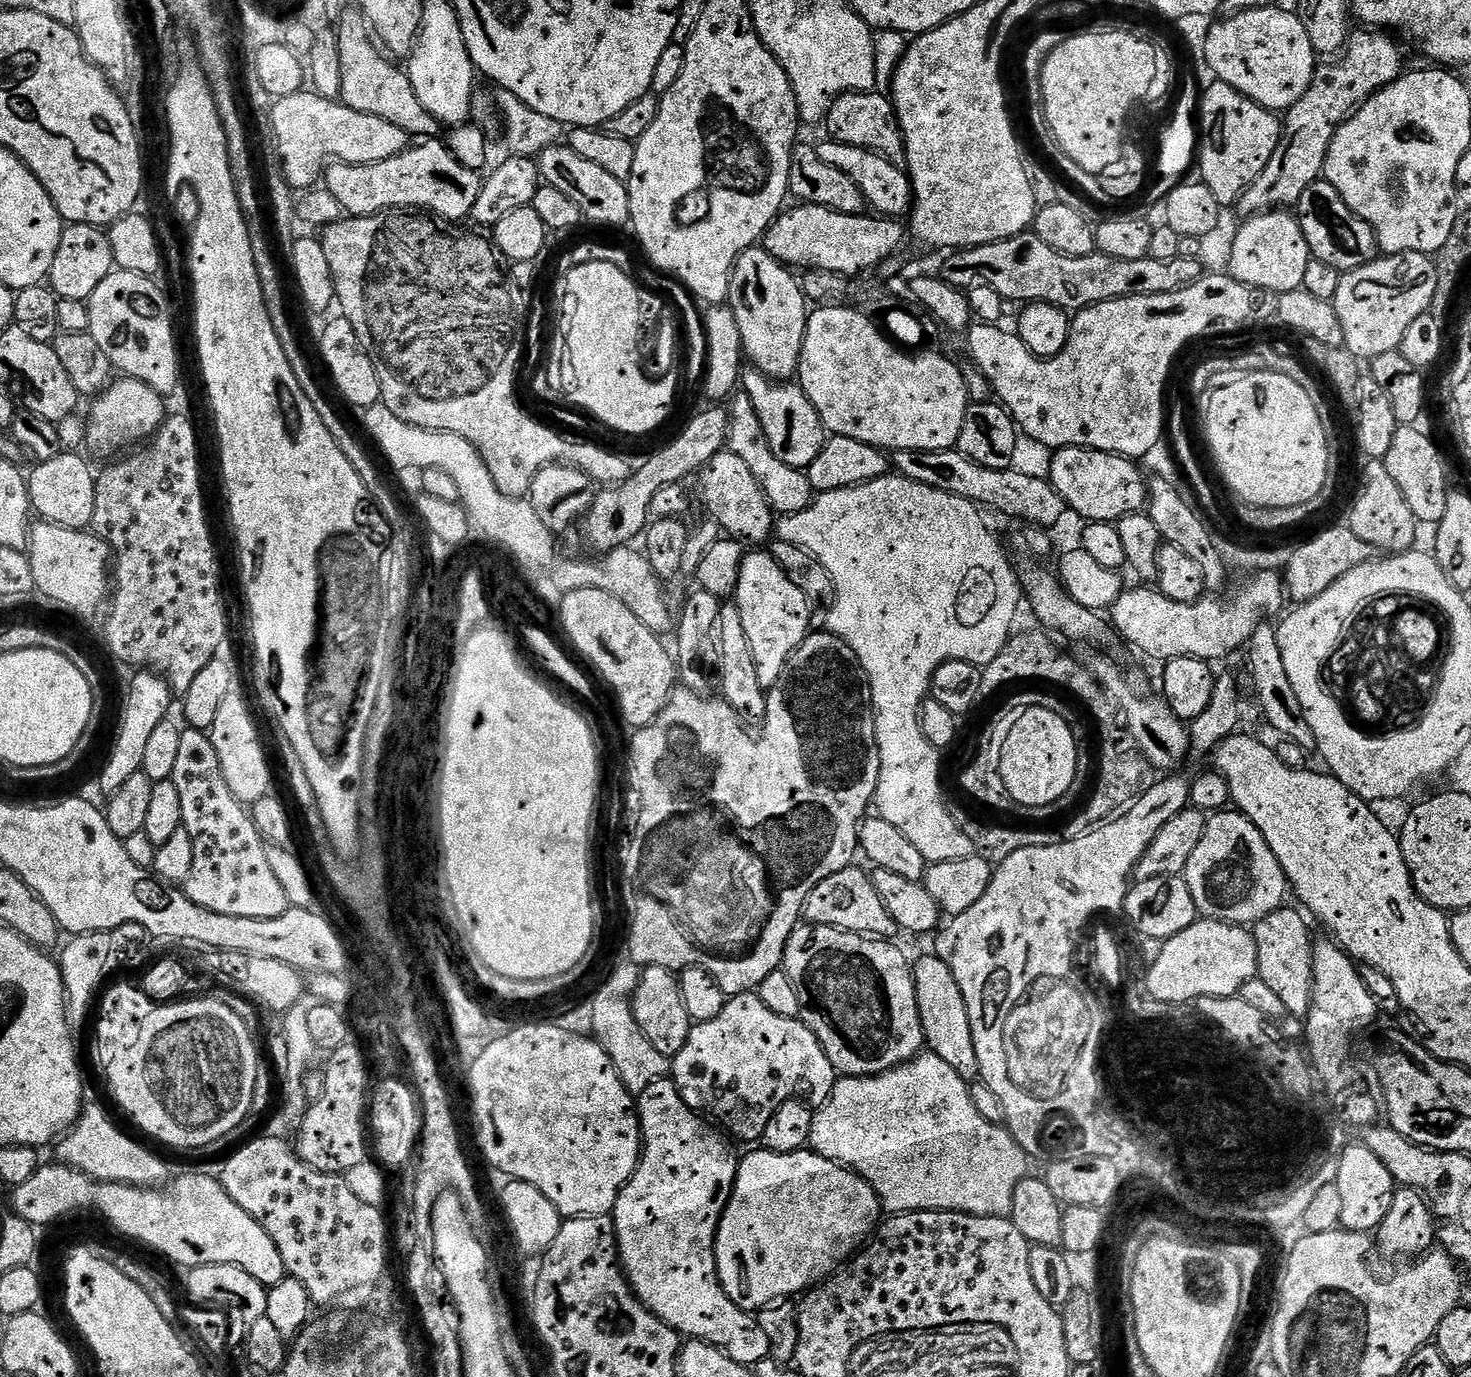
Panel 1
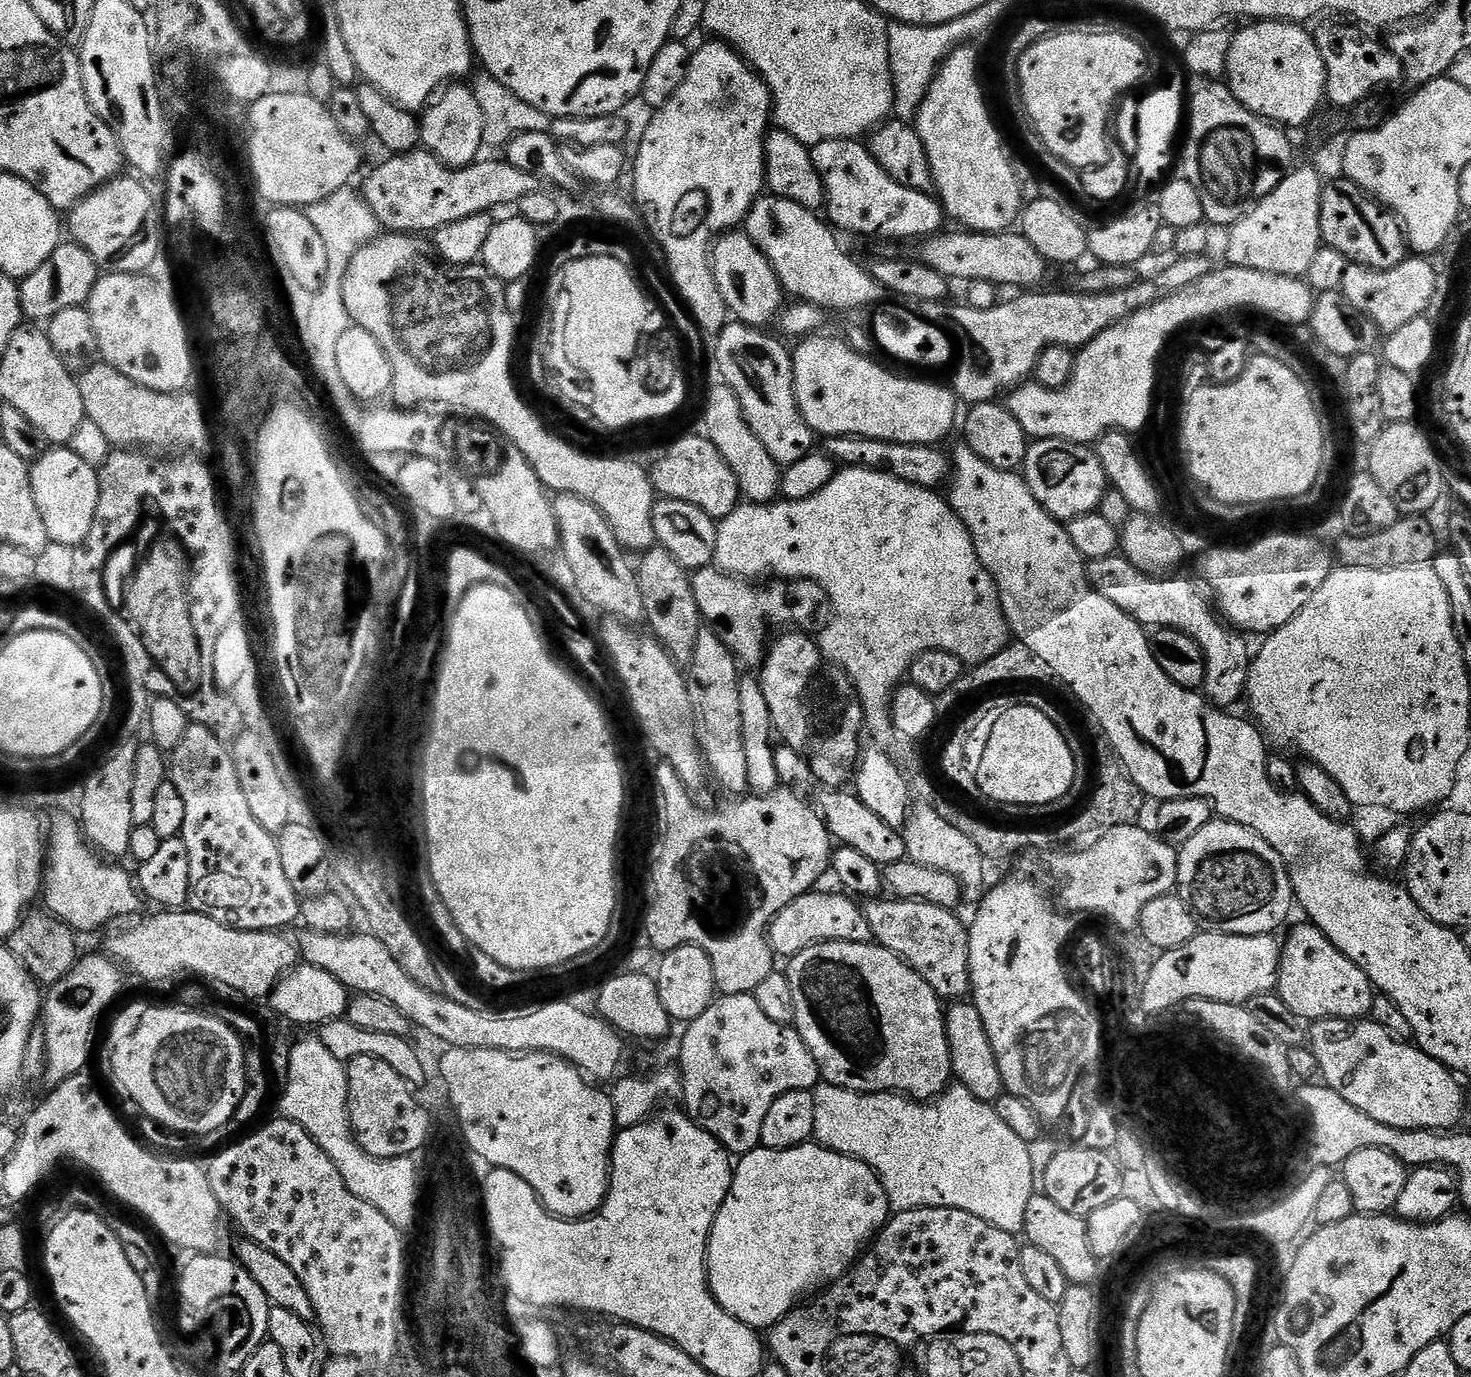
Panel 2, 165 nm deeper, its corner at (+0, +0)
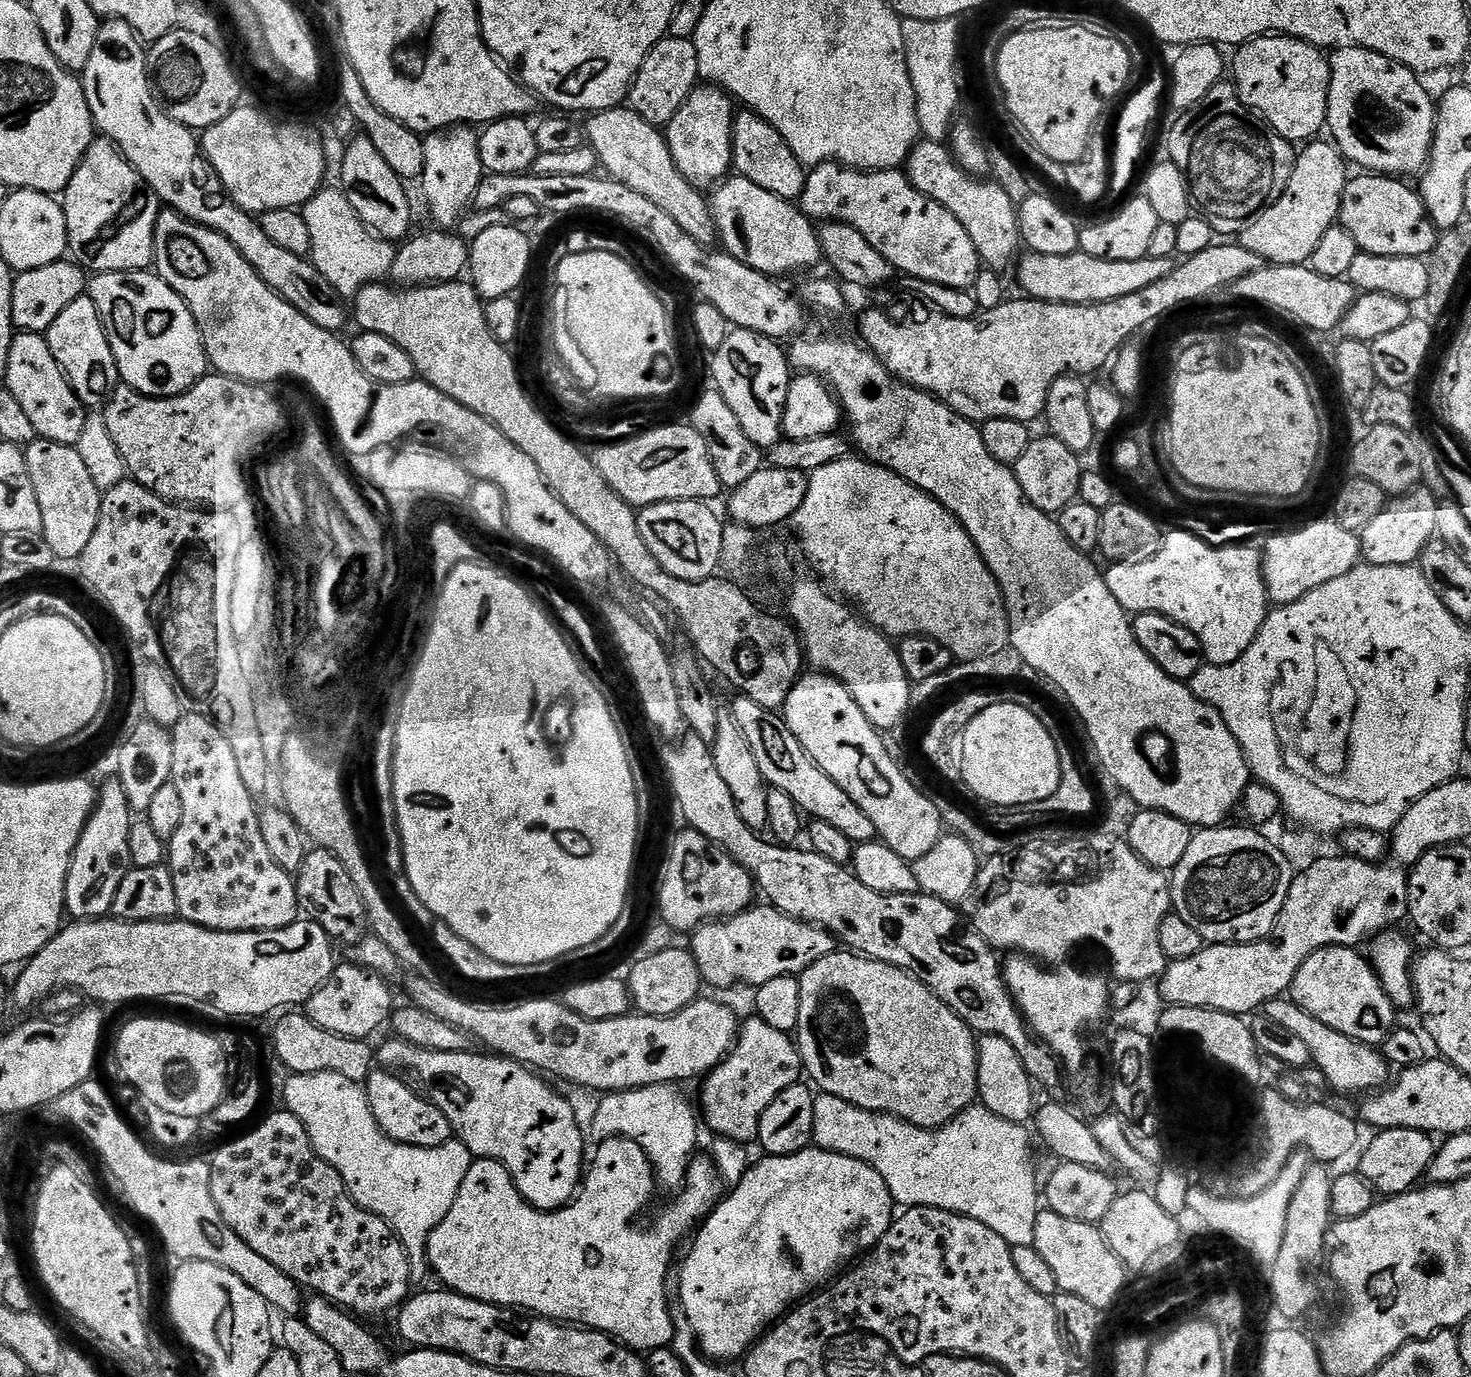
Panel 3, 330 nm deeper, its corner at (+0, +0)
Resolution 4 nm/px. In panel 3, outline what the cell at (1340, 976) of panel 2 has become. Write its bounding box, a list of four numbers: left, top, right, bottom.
[1290,948,1398,1046]

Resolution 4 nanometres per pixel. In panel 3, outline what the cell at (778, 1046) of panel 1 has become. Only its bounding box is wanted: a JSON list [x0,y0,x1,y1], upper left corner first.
[700,1018,805,1146]

